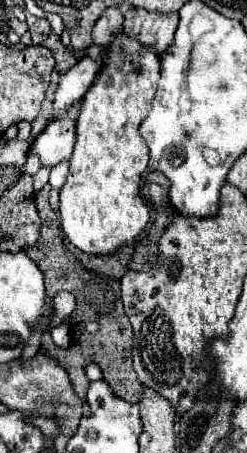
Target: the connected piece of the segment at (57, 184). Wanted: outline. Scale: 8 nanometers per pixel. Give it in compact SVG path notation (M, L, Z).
M68 162L64 164L58 164L54 170L50 170L50 186L60 190L66 182L66 174L68 174Z

